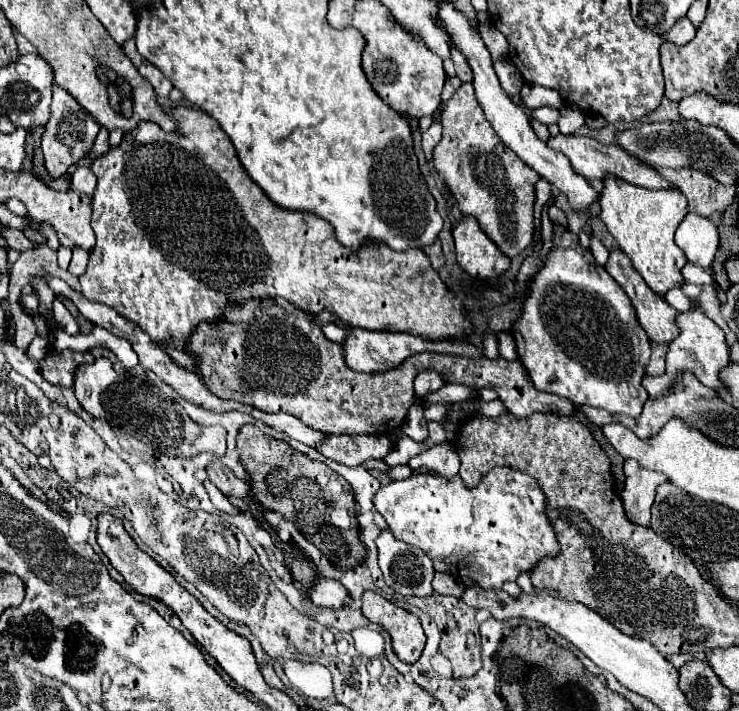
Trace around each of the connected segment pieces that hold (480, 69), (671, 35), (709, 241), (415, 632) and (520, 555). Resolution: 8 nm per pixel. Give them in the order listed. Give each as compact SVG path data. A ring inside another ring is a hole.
M444 3L444 5L440 7L440 17L444 19L444 25L448 27L450 35L456 39L458 49L466 55L466 59L468 59L472 71L474 71L474 81L472 81L472 85L474 85L474 89L476 89L476 97L478 97L478 101L482 103L482 109L484 109L484 113L486 113L486 119L492 123L494 131L500 135L502 143L506 143L506 147L510 147L520 159L524 159L542 179L550 181L556 189L560 189L562 193L566 193L570 205L572 205L576 211L588 209L588 207L592 205L592 201L596 201L600 195L590 187L590 183L588 183L586 179L582 179L582 175L578 175L578 173L572 169L572 165L570 165L570 161L568 161L566 155L562 155L562 153L550 149L544 141L540 141L540 139L536 137L536 133L534 133L534 129L530 127L530 121L528 121L524 109L522 109L520 105L516 105L516 103L508 97L508 93L500 87L500 81L498 81L498 77L496 77L496 73L494 73L494 69L492 69L492 57L490 57L490 53L488 53L488 49L486 49L482 37L480 37L478 33L472 33L472 29L470 29L470 25L468 25L468 19L466 19L460 11L456 11L454 5L450 5L450 3Z
M686 17L686 19L680 19L670 31L668 31L668 35L666 35L666 41L670 41L670 43L674 43L674 45L686 45L686 43L690 43L692 39L694 39L694 35L696 35L696 29L692 27L692 23L690 23L690 19Z
M688 213L676 229L676 245L686 253L690 263L710 267L718 251L716 225L696 213Z
M374 591L362 595L362 615L392 637L392 651L400 661L414 663L422 655L426 635L416 615L396 607Z
M494 467L474 487L466 487L460 475L444 479L430 473L412 473L408 479L380 487L372 501L394 537L422 549L432 559L434 571L448 573L460 581L470 579L482 589L502 589L504 583L516 581L520 573L536 569L544 557L554 557L560 551L554 527L546 515L542 487L534 477L510 467Z

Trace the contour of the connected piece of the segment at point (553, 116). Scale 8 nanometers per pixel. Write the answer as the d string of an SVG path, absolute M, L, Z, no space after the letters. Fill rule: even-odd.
M538 107L538 109L532 109L532 117L538 119L540 123L544 123L544 125L550 125L550 123L556 123L558 121L558 109Z

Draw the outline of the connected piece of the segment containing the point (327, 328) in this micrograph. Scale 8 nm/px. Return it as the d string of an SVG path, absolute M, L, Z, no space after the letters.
M334 323L322 325L322 333L324 333L330 341L334 341L334 343L342 343L342 339L346 337L346 329L340 329L340 327L334 325Z

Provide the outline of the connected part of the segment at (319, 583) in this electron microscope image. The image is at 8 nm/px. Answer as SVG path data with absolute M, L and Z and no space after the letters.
M318 577L314 581L314 585L308 589L308 597L318 607L340 609L340 607L344 607L344 599L348 597L348 591L334 579Z

